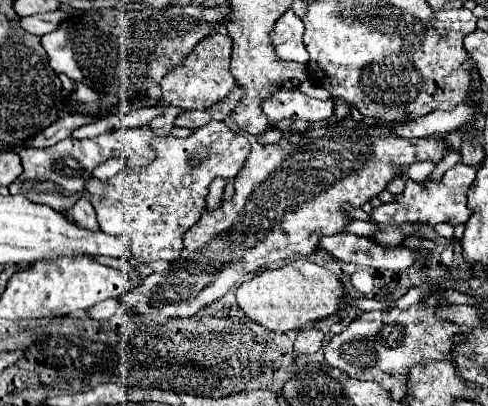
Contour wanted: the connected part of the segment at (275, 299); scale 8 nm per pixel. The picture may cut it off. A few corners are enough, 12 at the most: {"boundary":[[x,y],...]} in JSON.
{"boundary":[[309,260],[237,288],[247,318],[277,334],[343,310],[339,276]]}

